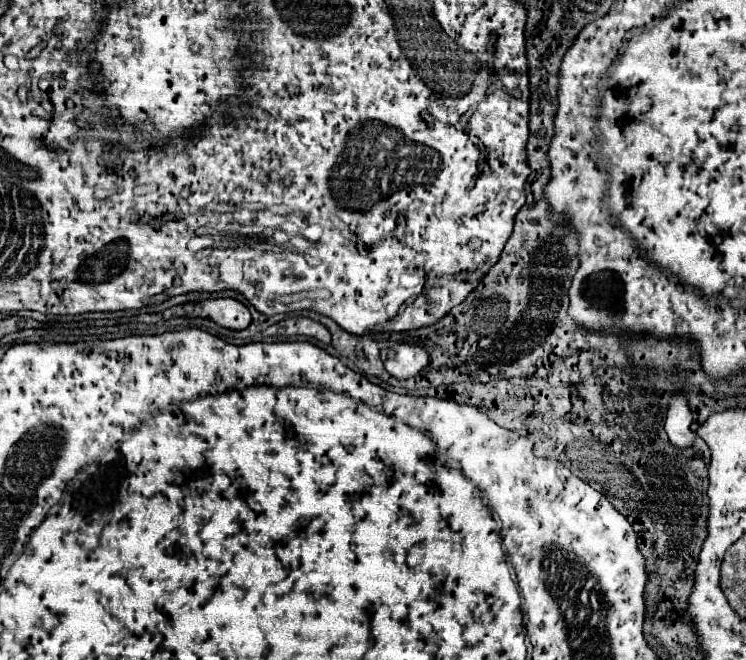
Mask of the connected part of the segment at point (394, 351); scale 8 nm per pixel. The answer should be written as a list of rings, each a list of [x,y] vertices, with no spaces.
[[[396,345],[382,351],[384,367],[396,379],[416,377],[428,365],[428,353],[414,345]]]

